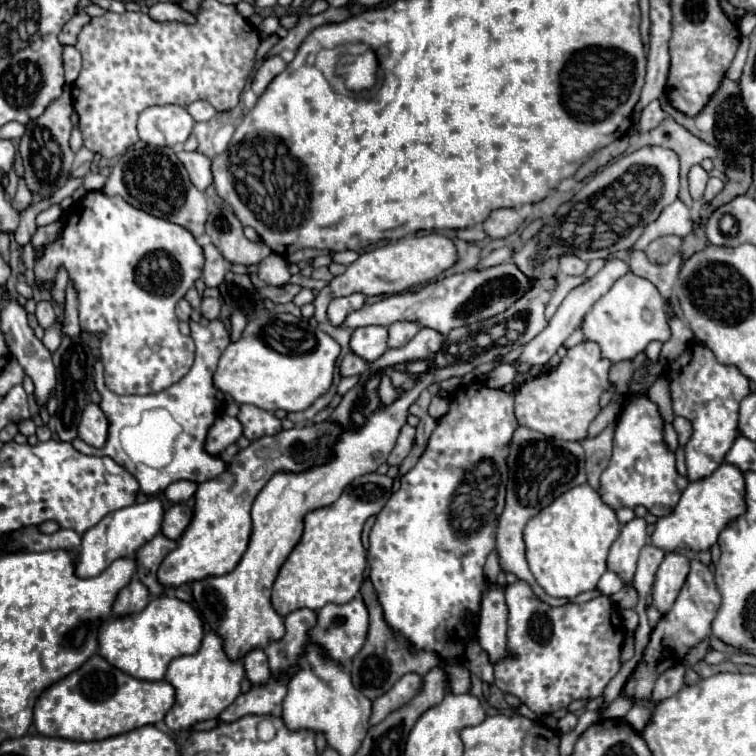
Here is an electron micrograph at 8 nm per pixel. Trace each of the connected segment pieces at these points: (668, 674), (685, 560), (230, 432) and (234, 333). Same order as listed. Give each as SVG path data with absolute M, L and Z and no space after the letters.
M675 665L659 675L653 689L653 701L663 701L667 697L673 697L683 687L685 687L685 665Z
M681 553L665 555L663 563L657 569L657 577L653 585L653 605L661 613L667 613L675 603L675 597L679 595L679 589L683 587L687 573L689 573L689 557Z
M221 415L215 425L211 427L209 435L207 435L207 443L205 449L213 455L223 453L231 443L237 443L237 439L243 435L243 425L237 417L229 417L229 415Z
M233 309L233 313L231 313L231 339L233 341L239 339L245 325L247 325L247 317L245 317L243 309Z

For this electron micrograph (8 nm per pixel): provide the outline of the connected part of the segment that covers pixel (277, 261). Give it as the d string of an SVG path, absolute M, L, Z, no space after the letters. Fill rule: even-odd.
M271 253L269 257L265 257L259 265L259 279L265 281L267 285L273 285L273 287L285 287L291 279L291 273L289 273L289 267L287 267L287 261L281 257L281 255L275 255Z

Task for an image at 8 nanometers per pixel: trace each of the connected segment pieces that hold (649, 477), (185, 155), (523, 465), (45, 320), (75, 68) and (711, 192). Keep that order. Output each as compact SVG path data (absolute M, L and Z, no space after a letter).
M639 397L623 409L617 429L615 429L615 447L609 467L601 473L601 491L599 495L613 509L625 505L645 505L653 515L669 515L683 489L687 487L687 477L677 475L675 455L663 443L663 419L647 397Z
M179 151L177 153L179 161L183 161L189 177L191 177L191 183L199 189L199 191L205 191L209 185L211 185L211 159L193 151Z
M517 427L511 451L509 451L509 483L507 483L507 503L499 517L497 525L497 547L495 553L499 557L501 569L505 573L513 573L515 577L527 581L535 595L543 601L551 601L547 593L533 581L533 575L529 571L527 559L525 559L525 541L523 541L523 529L531 517L535 517L541 509L551 505L555 497L563 495L567 489L573 489L575 485L587 483L585 463L583 463L585 451L581 443L571 441L555 441L547 439L545 435L531 431L527 427Z
M39 301L35 315L37 315L37 321L43 329L47 329L47 325L53 325L55 319L57 319L57 315L53 311L53 305L49 301Z
M65 47L63 49L63 63L65 63L65 81L71 85L79 71L81 71L81 53L77 47Z
M711 177L709 181L707 181L707 187L705 187L705 195L703 195L703 201L705 203L709 203L719 191L723 189L723 181L721 179L717 179L717 177Z

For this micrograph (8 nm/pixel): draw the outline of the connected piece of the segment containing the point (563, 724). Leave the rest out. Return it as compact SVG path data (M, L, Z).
M567 713L565 717L561 717L561 719L559 719L557 729L559 729L559 733L561 733L561 735L565 735L565 733L573 731L573 729L575 729L575 725L577 725L577 717L575 717L573 713Z

